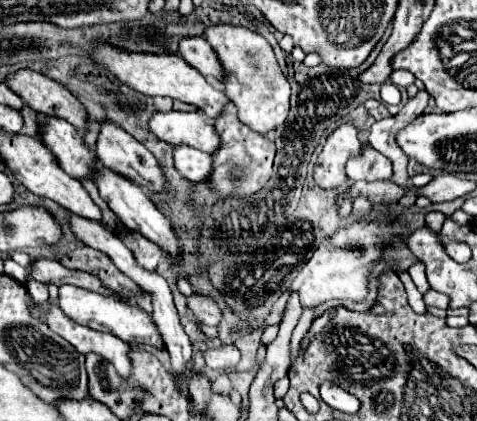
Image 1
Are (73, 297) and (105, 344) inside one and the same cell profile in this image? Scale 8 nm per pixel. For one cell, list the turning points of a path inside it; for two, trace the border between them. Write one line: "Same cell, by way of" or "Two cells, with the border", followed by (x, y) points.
Two cells, with the border (56, 305), (74, 322), (92, 327), (94, 330), (117, 335), (118, 338), (124, 339), (127, 343), (131, 344)

